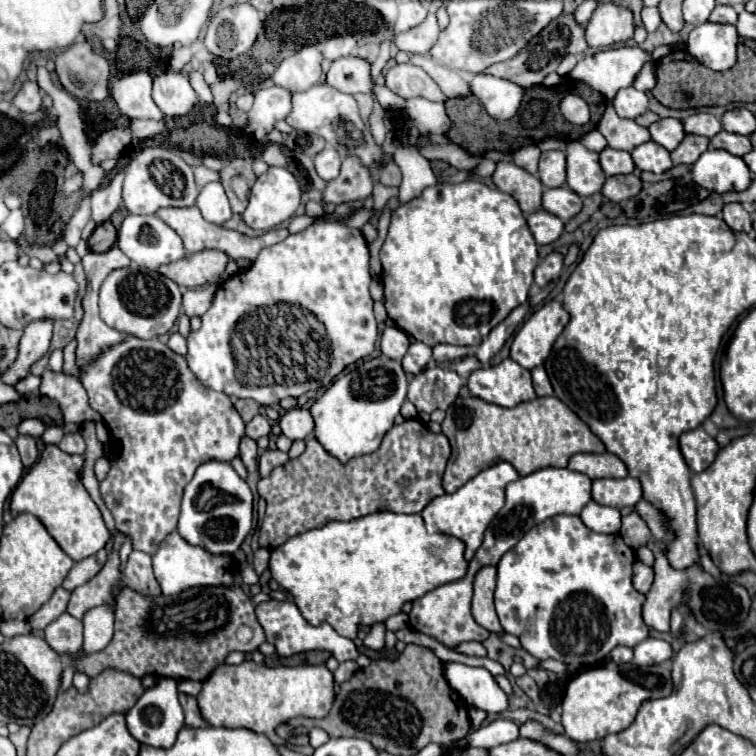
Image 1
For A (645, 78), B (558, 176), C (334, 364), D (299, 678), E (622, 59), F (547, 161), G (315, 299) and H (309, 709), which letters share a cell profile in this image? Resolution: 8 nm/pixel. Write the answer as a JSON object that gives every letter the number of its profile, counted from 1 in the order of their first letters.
{"A":1,"B":2,"C":3,"D":4,"E":5,"F":2,"G":3,"H":4}

